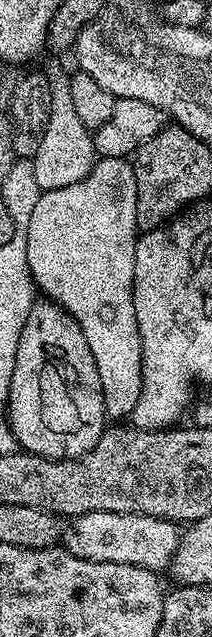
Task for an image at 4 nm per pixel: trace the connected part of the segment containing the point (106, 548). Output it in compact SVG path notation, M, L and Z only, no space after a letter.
M87 512L68 523L63 530L63 546L69 553L92 562L115 562L165 572L173 561L182 531L178 523L146 514Z

